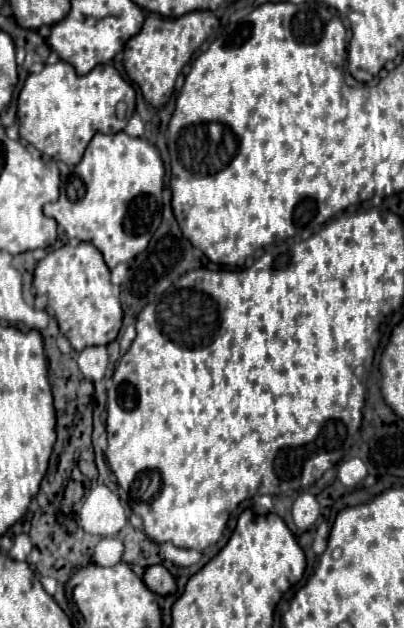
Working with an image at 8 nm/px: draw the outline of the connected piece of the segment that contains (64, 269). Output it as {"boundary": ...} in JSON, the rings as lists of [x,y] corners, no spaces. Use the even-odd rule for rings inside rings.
{"boundary":[[[79,243],[77,247],[63,245],[61,249],[51,251],[35,267],[33,285],[37,293],[49,297],[49,305],[55,309],[59,321],[59,331],[65,333],[71,347],[81,351],[89,345],[107,345],[111,343],[121,327],[123,311],[119,303],[119,287],[109,281],[111,271],[107,269],[101,251],[91,243]],[[63,323],[77,323],[63,331]]]}

